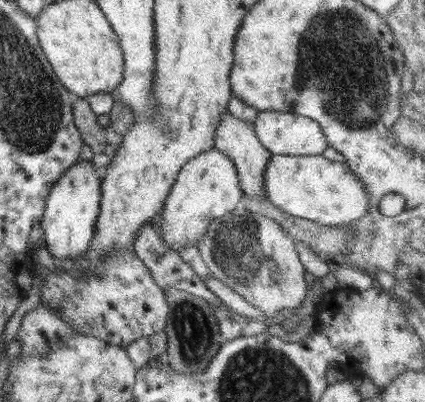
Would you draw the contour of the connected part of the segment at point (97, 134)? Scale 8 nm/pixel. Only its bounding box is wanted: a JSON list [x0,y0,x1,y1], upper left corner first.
[73,97,106,154]

